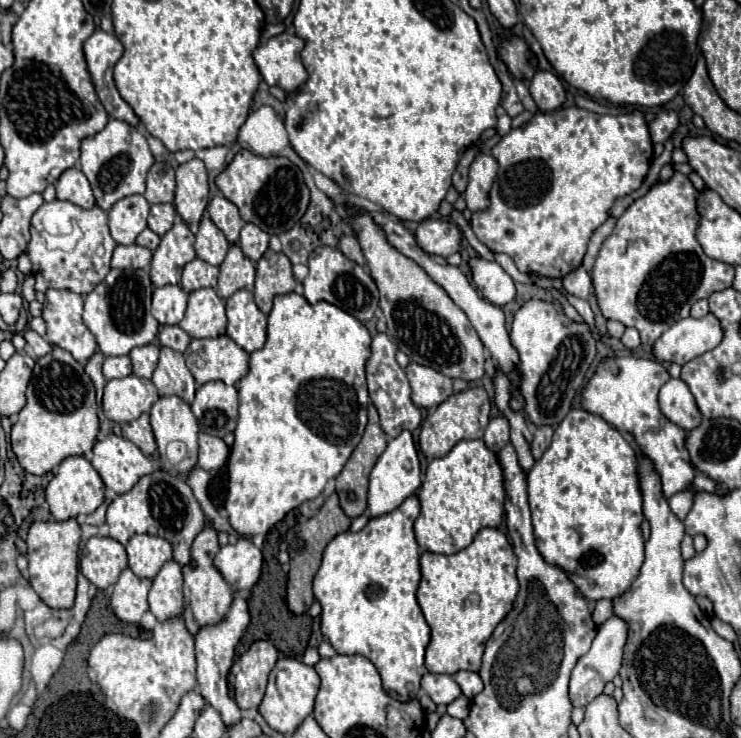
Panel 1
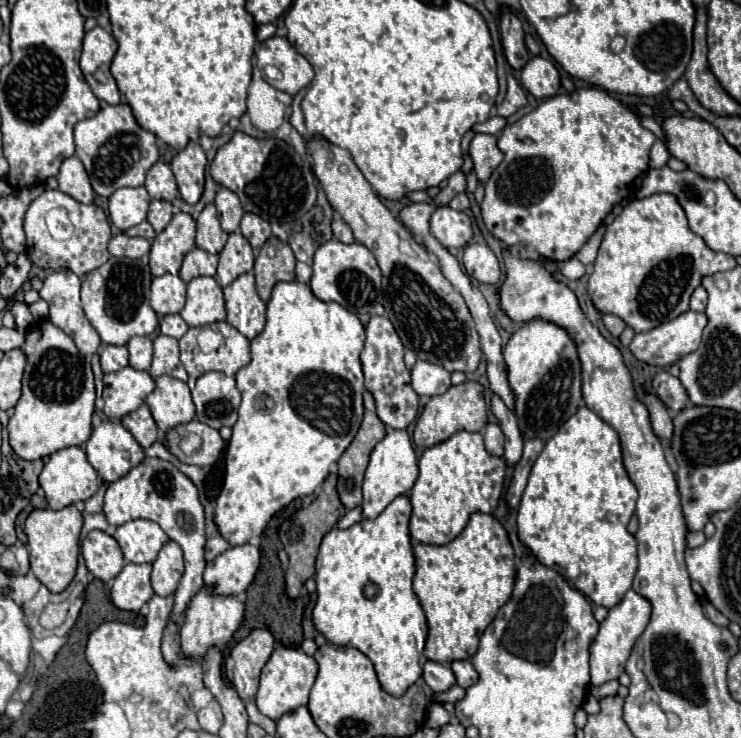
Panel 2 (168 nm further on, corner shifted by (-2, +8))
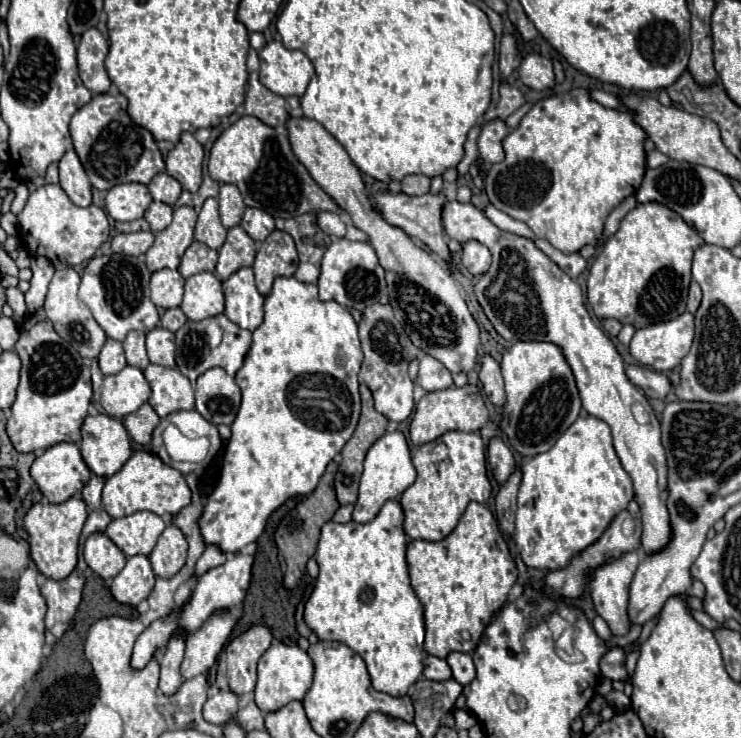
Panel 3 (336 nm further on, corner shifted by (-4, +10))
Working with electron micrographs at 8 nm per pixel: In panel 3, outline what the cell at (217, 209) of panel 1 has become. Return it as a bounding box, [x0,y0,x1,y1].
[217,185,245,227]

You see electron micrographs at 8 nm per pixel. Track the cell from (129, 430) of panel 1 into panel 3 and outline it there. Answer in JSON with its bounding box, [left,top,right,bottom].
[123,403,159,445]

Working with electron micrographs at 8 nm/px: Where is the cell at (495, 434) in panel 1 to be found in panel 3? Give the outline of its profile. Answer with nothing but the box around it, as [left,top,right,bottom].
[487,437,515,483]

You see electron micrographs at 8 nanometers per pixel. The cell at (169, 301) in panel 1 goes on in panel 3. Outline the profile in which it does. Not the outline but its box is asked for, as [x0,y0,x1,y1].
[151,271,185,309]

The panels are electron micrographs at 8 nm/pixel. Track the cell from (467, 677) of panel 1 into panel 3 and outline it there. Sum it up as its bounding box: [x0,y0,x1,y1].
[447,653,475,685]

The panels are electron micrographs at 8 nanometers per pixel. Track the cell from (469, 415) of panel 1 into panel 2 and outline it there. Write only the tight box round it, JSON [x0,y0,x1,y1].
[413,381,487,447]

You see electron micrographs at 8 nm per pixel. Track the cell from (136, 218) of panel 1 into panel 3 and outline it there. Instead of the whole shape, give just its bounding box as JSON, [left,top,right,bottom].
[105,183,153,221]

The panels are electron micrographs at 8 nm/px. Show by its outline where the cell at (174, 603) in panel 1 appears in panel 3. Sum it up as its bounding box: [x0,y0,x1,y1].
[149,525,187,579]

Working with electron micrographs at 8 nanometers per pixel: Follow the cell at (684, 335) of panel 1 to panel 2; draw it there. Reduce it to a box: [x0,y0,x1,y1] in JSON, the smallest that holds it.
[629,311,707,367]

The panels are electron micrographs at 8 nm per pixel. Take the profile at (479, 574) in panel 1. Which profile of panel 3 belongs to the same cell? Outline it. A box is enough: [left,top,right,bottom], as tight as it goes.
[407,503,517,659]

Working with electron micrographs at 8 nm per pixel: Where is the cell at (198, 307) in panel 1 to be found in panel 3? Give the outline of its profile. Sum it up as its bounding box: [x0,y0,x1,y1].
[181,273,225,321]

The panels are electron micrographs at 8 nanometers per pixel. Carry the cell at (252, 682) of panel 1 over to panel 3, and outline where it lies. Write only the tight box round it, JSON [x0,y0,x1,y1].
[225,625,273,695]

